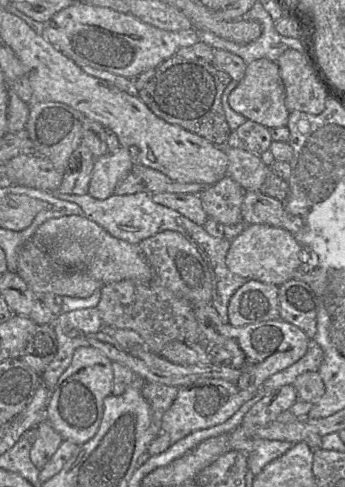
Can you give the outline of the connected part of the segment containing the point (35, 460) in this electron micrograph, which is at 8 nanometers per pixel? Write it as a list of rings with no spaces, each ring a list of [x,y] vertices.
[[[46,419],[41,420],[35,426],[35,439],[30,450],[30,459],[35,467],[41,471],[63,441]]]

